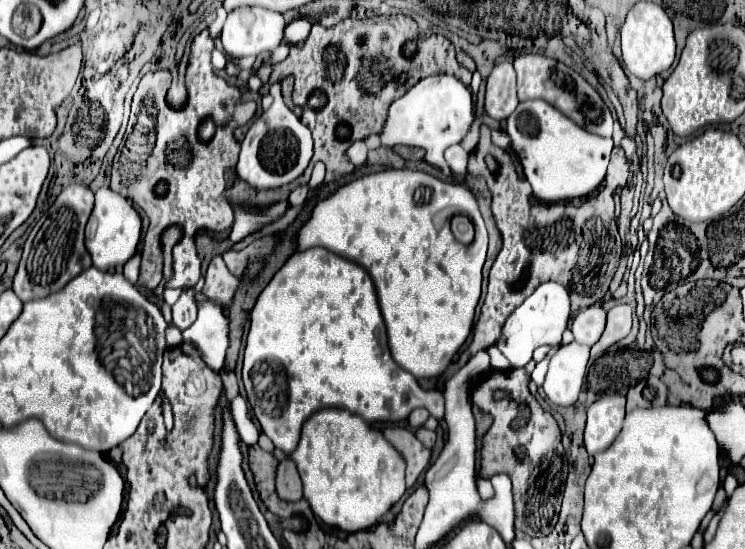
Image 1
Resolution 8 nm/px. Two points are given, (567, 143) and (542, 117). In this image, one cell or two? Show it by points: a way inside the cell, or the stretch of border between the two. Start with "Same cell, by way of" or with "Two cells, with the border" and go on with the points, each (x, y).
Same cell, by way of (552, 129)

